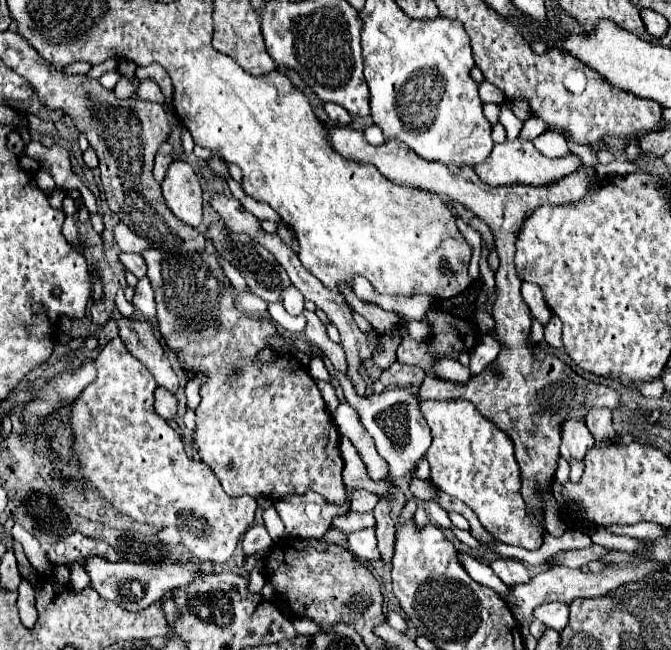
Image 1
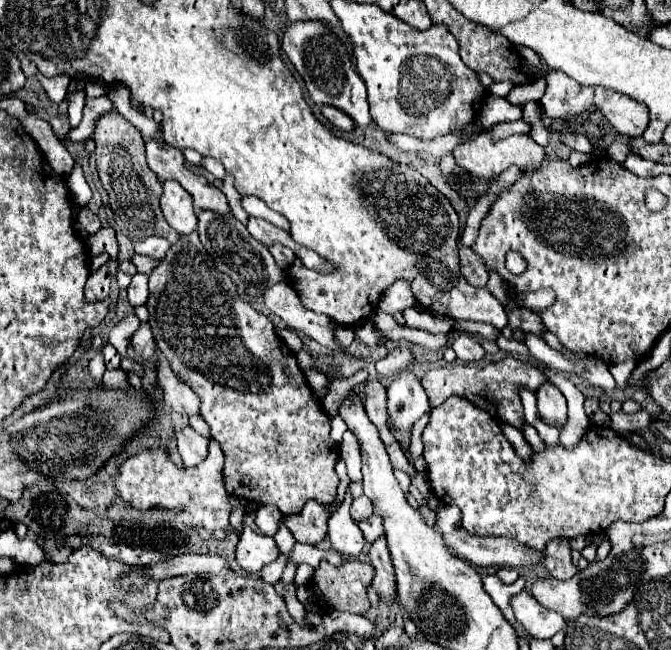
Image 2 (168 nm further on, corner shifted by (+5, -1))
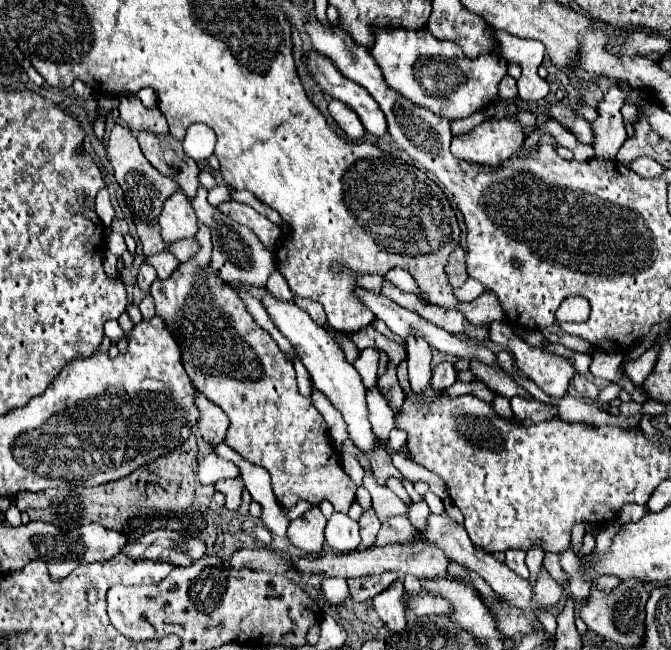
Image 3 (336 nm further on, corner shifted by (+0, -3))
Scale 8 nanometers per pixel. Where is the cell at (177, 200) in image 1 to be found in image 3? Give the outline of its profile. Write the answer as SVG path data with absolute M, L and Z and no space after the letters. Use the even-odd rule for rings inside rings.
M175 192L159 216L159 226L161 226L161 238L169 246L177 240L191 238L197 234L197 218L191 208L191 202L183 192Z

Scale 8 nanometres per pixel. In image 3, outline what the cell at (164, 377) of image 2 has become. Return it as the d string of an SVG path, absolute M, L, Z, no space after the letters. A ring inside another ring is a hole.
M197 392L195 402L197 402L197 408L201 410L201 420L197 424L197 432L199 434L211 434L213 432L213 440L205 440L211 446L223 442L225 434L227 434L227 428L229 428L227 414L219 406L209 402L201 392Z

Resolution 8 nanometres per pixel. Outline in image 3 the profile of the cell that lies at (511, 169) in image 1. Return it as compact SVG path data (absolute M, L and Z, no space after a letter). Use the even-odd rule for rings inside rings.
M485 120L471 132L453 136L451 154L467 162L499 166L521 148L523 140L525 134L517 120Z

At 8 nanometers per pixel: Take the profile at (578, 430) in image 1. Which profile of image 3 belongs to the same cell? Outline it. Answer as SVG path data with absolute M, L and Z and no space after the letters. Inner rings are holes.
M493 322L493 324L491 324L491 340L495 340L497 344L503 344L505 348L509 348L509 352L511 352L513 358L515 358L517 368L519 368L529 380L533 380L543 392L547 392L547 394L553 396L553 398L565 396L569 380L575 376L575 368L573 368L571 360L567 360L567 358L563 358L563 356L553 356L553 352L547 352L547 350L533 348L533 346L525 344L525 342L515 334L515 330L513 330L511 326L507 326L505 322Z

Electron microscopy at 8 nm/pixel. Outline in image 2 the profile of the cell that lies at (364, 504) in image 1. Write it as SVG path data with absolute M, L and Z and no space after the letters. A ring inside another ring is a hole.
M360 496L360 498L354 498L352 500L352 506L350 506L350 516L354 520L366 520L372 516L372 506L370 506L370 498L366 496Z

